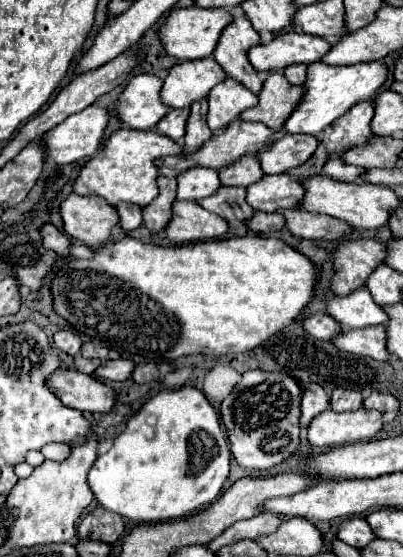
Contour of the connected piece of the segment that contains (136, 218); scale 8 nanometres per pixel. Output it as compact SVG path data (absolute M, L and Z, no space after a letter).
M119 203L117 211L121 217L121 227L125 231L133 231L143 225L143 209L141 207L131 205L131 203Z

